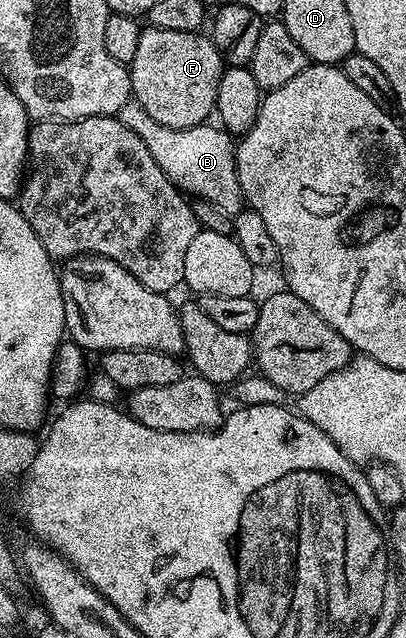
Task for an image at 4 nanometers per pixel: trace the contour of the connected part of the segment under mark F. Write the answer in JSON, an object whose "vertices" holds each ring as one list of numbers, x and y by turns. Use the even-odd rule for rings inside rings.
{"vertices":[[150,26,143,29,136,56,128,64,130,72,130,89,133,101,148,112,153,122,161,126,187,130,193,126,203,125,206,118,215,113,218,105,218,89,224,69,224,59,209,37,202,32,168,32,164,28]]}

